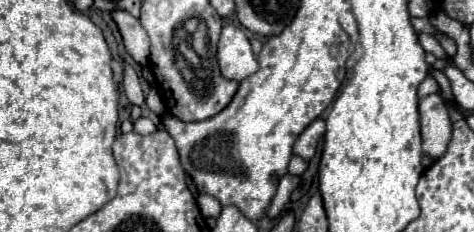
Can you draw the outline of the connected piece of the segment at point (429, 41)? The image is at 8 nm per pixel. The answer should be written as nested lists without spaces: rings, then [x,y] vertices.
[[[419,32],[419,34],[417,34],[417,38],[419,38],[419,44],[421,44],[421,48],[423,48],[425,52],[433,52],[437,58],[445,58],[445,50],[441,48],[441,44],[437,42],[437,38],[435,38],[435,36]]]

